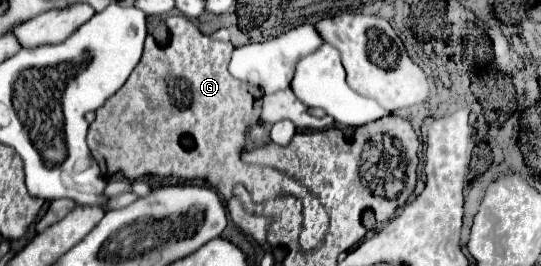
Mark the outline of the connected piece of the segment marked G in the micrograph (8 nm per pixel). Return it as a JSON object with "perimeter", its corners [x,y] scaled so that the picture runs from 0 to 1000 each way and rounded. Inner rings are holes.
{"perimeter":[[[312,60],[309,105],[316,128],[316,150],[309,165],[290,165],[283,135],[272,143],[268,203],[261,233],[253,241],[253,263],[238,286],[231,323],[194,383],[194,398],[179,421],[176,459],[165,474],[161,541],[168,579],[179,594],[187,647],[194,662],[209,662],[213,647],[224,647],[231,669],[257,669],[268,654],[294,654],[294,662],[327,662],[327,669],[375,669],[386,677],[394,707],[401,707],[416,752],[427,744],[427,714],[434,692],[449,692],[471,759],[490,759],[516,722],[542,722],[545,737],[560,744],[564,759],[564,842],[556,865],[556,925],[560,940],[579,940],[593,917],[604,857],[608,857],[608,805],[590,767],[582,737],[575,737],[553,684],[534,677],[519,647],[486,624],[460,624],[445,609],[442,579],[453,549],[453,496],[464,466],[479,459],[482,398],[471,414],[471,361],[460,346],[460,316],[431,293],[423,278],[423,226],[427,188],[434,173],[427,158],[394,150],[346,75],[342,60]]]}

